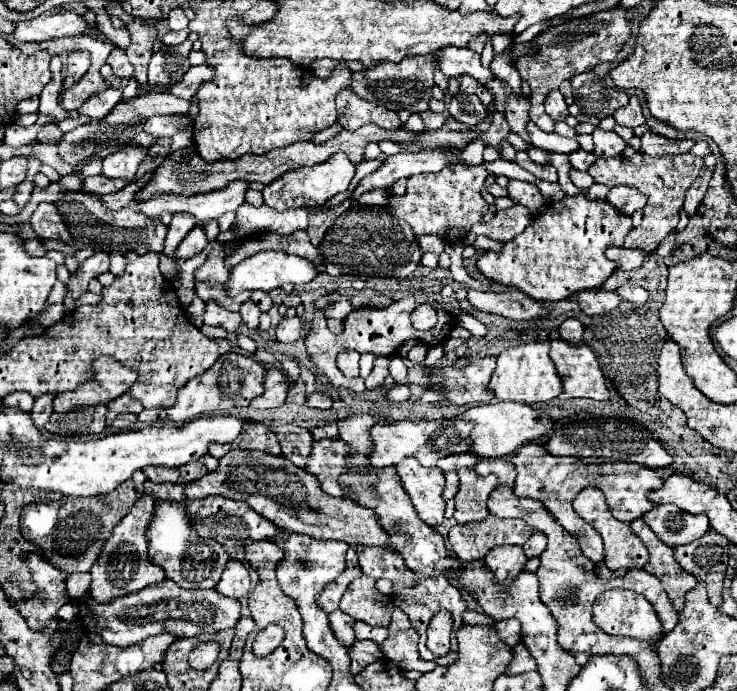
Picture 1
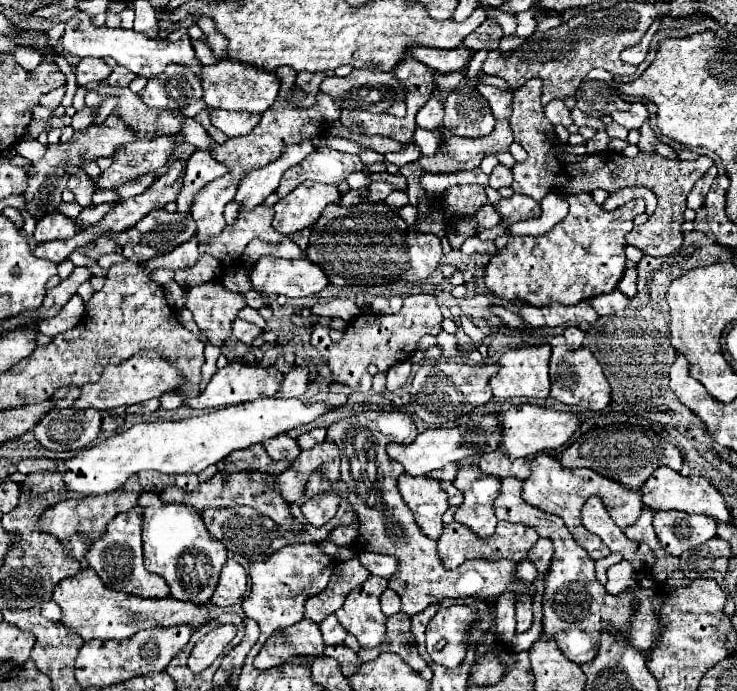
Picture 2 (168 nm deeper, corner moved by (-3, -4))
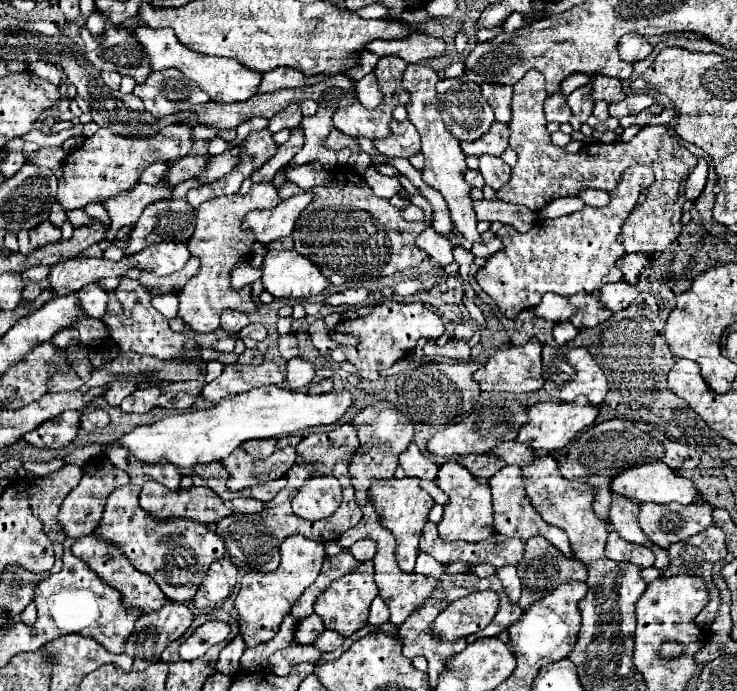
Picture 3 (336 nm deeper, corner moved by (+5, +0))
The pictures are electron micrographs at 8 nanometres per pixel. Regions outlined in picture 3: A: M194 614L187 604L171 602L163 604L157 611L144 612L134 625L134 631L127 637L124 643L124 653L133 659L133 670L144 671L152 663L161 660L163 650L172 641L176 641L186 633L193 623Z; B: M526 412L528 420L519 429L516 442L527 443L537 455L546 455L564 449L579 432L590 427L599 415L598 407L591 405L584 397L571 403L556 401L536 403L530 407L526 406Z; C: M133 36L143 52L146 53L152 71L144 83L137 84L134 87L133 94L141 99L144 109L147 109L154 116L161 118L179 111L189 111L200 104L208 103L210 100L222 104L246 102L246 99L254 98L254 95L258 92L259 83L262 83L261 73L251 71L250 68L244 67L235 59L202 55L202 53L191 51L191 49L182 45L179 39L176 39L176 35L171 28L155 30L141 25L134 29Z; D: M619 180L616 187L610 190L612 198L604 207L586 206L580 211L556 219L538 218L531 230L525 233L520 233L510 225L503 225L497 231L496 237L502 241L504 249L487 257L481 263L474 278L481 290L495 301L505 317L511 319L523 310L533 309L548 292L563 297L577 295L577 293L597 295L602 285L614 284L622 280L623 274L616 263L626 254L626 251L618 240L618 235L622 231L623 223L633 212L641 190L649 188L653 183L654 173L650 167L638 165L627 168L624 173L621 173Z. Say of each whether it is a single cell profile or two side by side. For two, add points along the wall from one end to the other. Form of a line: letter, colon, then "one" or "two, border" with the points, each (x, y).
A: one
B: one
C: two, border (152, 72), (174, 67), (192, 80), (210, 99)
D: one

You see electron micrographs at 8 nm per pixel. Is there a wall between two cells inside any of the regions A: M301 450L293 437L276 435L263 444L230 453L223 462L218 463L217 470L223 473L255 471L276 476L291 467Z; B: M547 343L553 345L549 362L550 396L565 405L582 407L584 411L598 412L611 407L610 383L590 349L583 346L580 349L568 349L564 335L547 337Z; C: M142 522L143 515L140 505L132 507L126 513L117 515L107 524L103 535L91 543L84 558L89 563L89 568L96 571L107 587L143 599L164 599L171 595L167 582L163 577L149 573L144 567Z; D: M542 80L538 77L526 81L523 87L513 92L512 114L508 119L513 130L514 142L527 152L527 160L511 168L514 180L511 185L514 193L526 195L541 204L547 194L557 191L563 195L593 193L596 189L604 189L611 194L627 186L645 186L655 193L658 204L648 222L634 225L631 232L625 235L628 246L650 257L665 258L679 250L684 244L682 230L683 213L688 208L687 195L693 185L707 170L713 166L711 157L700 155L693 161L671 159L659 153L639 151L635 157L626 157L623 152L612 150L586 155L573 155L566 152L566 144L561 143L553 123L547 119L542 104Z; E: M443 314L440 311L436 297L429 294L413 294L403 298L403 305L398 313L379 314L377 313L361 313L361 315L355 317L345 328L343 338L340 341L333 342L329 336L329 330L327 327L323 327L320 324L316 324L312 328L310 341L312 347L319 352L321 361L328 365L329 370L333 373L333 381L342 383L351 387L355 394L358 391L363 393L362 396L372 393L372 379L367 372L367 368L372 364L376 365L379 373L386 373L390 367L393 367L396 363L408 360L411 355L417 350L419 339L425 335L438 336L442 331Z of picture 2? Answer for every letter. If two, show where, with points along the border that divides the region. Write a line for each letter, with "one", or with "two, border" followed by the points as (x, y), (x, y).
A: two, border (262, 444), (265, 453), (275, 461), (281, 459), (292, 461)
B: one
C: one
D: one
E: one

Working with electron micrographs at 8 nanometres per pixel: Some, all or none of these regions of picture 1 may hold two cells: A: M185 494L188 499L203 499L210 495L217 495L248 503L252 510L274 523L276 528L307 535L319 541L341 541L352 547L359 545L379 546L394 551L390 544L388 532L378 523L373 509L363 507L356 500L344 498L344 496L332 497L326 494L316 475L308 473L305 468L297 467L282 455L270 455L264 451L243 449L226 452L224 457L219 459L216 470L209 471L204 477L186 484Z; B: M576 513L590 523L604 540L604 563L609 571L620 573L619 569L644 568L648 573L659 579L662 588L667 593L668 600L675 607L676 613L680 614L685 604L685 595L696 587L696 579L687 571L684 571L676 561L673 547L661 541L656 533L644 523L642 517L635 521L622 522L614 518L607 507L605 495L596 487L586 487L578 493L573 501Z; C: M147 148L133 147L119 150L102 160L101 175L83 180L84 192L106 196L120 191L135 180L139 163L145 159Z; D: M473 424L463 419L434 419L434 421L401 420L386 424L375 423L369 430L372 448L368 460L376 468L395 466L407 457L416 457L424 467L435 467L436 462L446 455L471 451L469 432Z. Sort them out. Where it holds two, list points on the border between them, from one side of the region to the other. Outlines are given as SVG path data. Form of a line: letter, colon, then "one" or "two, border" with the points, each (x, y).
A: one
B: two, border (629, 522), (631, 530), (646, 547), (648, 558), (644, 567)
C: two, border (102, 174), (110, 178), (119, 177), (128, 182)
D: one

